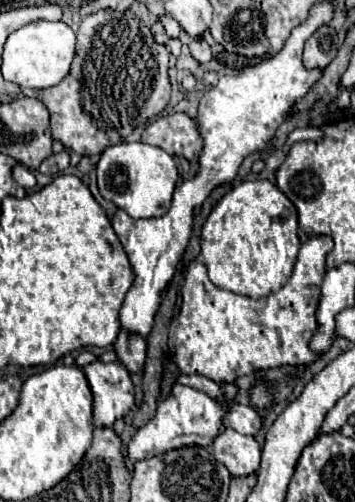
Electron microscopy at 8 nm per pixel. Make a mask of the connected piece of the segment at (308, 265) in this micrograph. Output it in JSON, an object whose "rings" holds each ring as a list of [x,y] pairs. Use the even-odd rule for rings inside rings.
{"rings":[[[325,235],[309,237],[299,249],[299,257],[289,281],[279,291],[261,299],[241,297],[215,287],[207,275],[205,265],[199,261],[191,261],[181,287],[181,309],[179,315],[169,325],[169,341],[167,341],[169,357],[177,363],[179,371],[183,375],[203,375],[213,379],[215,383],[223,383],[223,381],[235,381],[237,377],[251,375],[255,371],[275,369],[283,365],[297,367],[313,363],[317,357],[309,349],[309,339],[317,329],[315,309],[319,303],[319,289],[325,275],[325,257],[331,249],[333,241],[329,237]]]}

